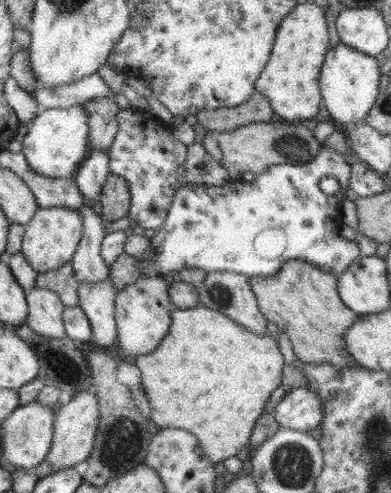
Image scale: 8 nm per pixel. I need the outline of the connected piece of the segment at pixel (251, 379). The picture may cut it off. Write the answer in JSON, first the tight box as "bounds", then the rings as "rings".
{"bounds":[131,307,284,463],"rings":[[[210,307],[176,308],[171,318],[172,325],[156,349],[131,360],[140,369],[141,387],[150,403],[150,420],[158,425],[159,430],[175,428],[190,432],[196,436],[208,460],[220,463],[236,456],[248,445],[266,402],[282,383],[284,356],[279,350],[279,342],[270,336],[268,330],[256,335]]]}

